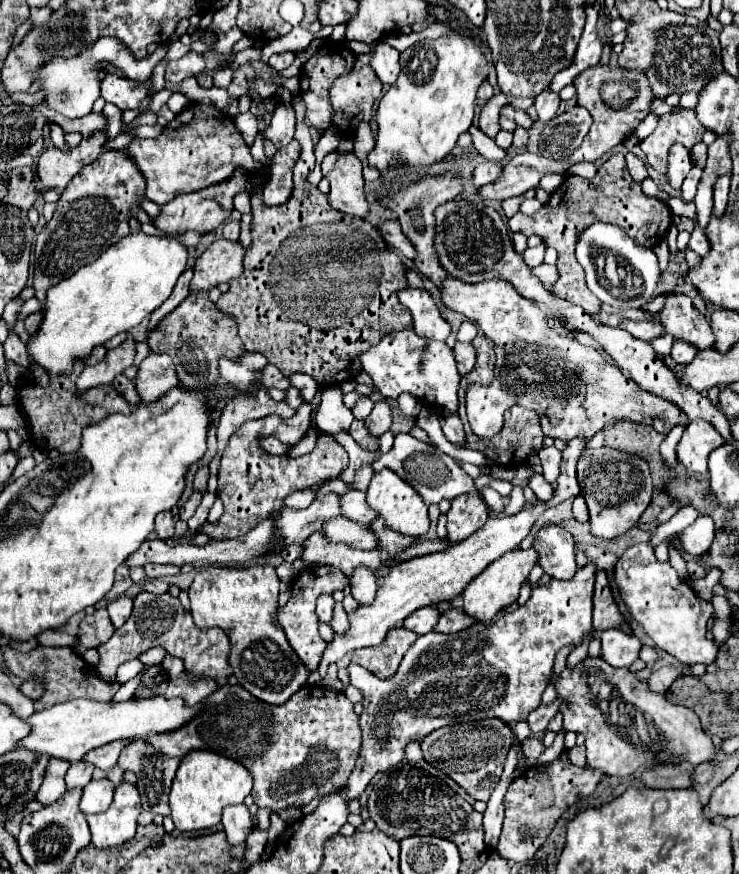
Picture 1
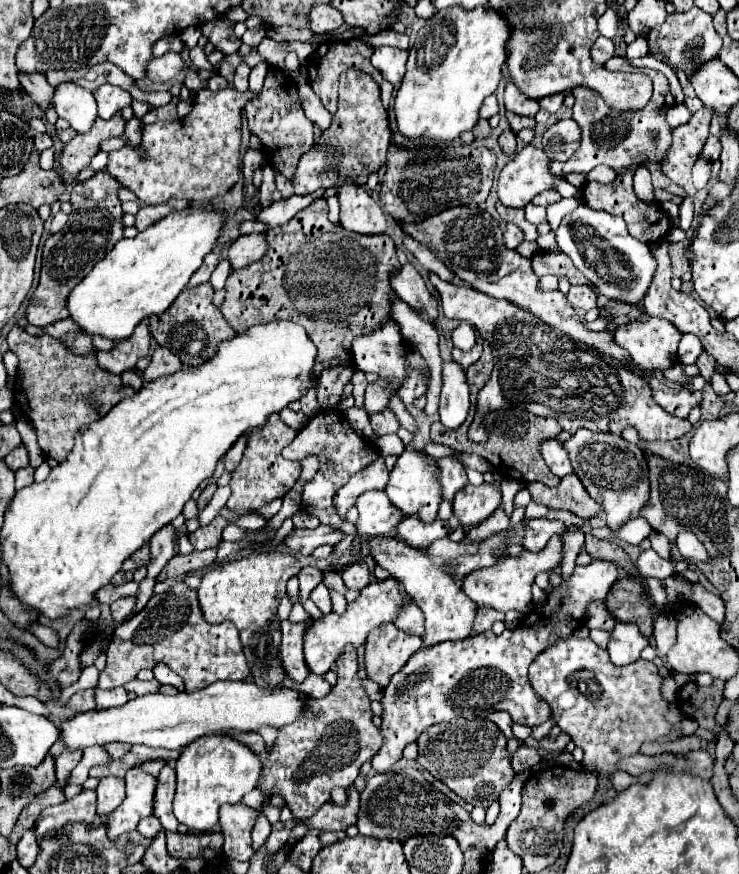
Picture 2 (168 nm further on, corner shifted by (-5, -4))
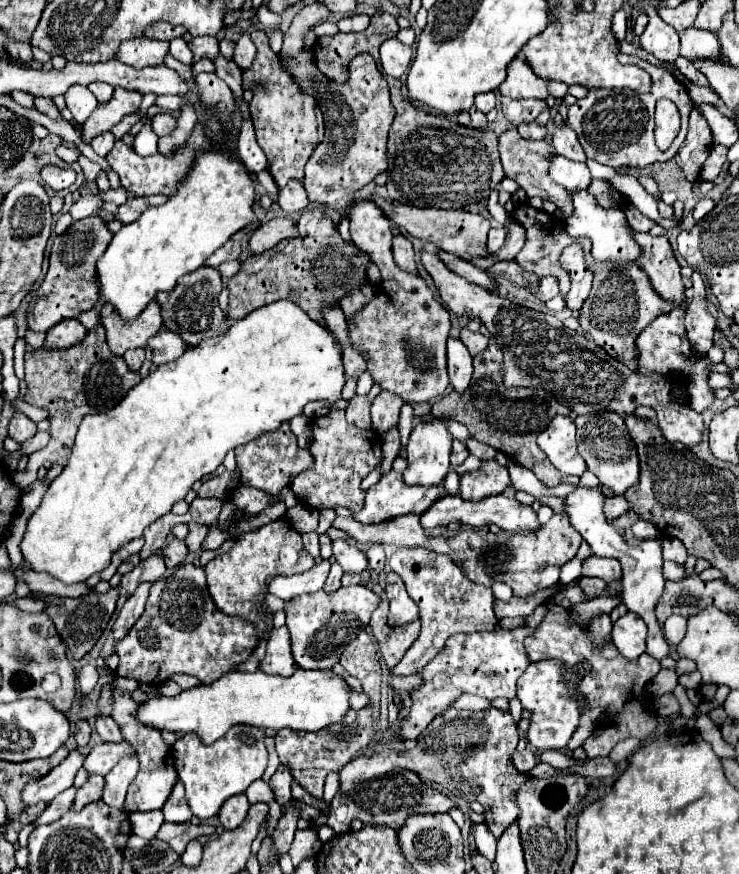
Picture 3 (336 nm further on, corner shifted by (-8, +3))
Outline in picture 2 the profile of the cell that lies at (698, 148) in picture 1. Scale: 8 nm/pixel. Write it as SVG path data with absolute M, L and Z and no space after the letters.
M708 136L706 144L704 144L704 152L702 156L708 156L712 162L720 158L720 144L718 144L718 136Z

